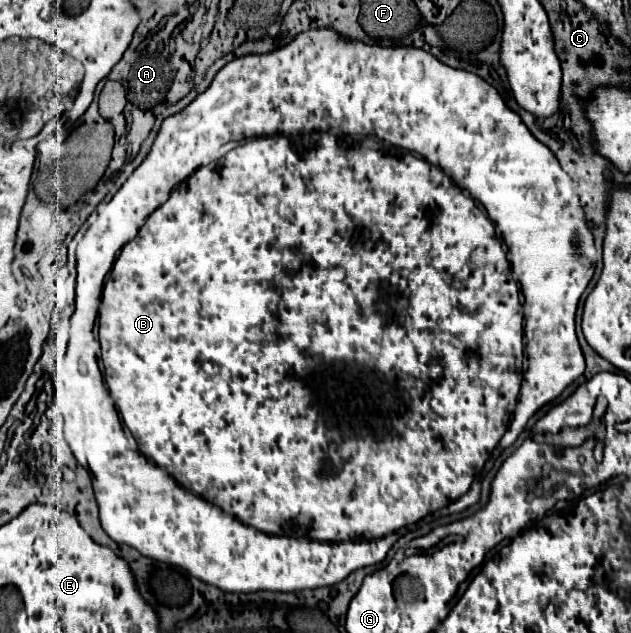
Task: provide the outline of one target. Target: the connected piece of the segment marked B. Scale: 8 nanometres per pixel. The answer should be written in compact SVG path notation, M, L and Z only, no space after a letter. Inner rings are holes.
M307 30L307 32L303 32L303 34L301 34L301 36L297 36L297 38L295 38L295 40L291 40L291 44L287 44L287 46L283 46L283 48L279 48L279 50L273 50L273 52L269 52L269 54L259 54L259 56L257 56L257 54L249 54L249 56L241 56L241 58L235 58L235 60L231 60L231 62L229 62L229 64L227 64L227 66L225 66L225 68L221 68L221 70L219 70L219 72L217 72L217 76L215 76L215 80L213 80L213 84L211 84L211 86L209 86L209 88L207 88L207 90L205 90L205 92L203 92L203 94L199 94L199 96L197 96L197 98L195 98L195 100L193 100L193 102L191 102L191 104L189 104L189 106L187 106L187 108L185 108L185 110L181 110L181 112L179 112L179 114L175 114L175 116L169 116L169 118L167 118L167 120L165 120L165 122L163 122L163 124L161 124L161 130L159 130L159 134L157 134L157 138L155 138L155 142L153 142L153 146L151 146L151 152L149 152L149 156L147 156L147 158L145 158L145 160L143 160L143 164L141 164L141 166L139 166L139 168L137 168L137 170L135 170L135 172L133 172L133 174L131 174L131 176L129 176L129 178L127 178L127 182L125 182L125 183L124 183L124 184L123 184L123 186L121 186L121 188L119 188L119 192L117 192L117 194L115 194L115 196L113 196L113 198L112 198L112 199L111 199L111 202L109 202L109 204L107 204L107 205L106 205L106 207L105 207L105 208L104 208L104 209L103 209L103 212L101 212L101 214L99 214L99 216L98 216L98 218L97 218L97 220L95 220L95 222L93 222L93 224L91 224L91 226L89 226L89 230L87 230L87 232L85 232L85 236L83 236L83 238L81 238L81 240L79 240L79 244L77 244L77 308L75 308L75 314L73 314L73 316L71 316L71 338L69 338L69 340L71 340L71 342L69 342L69 348L67 348L67 354L65 354L65 360L63 360L63 364L61 364L61 366L57 366L57 370L55 370L55 374L53 374L53 382L55 382L55 406L57 406L57 408L59 408L59 410L61 410L61 414L63 414L63 432L65 432L65 440L67 440L67 444L69 444L69 448L71 448L71 452L73 452L73 456L75 456L75 458L77 458L77 462L79 462L79 464L81 464L81 466L83 466L83 468L87 468L87 470L90 470L90 473L91 473L91 478L93 478L93 488L99 488L99 494L97 494L97 496L99 496L99 500L97 500L97 504L99 504L99 516L101 516L101 526L103 526L103 530L105 530L105 532L107 532L107 534L109 534L109 538L111 538L111 540L115 540L115 542L119 542L119 544L127 544L127 546L131 546L131 548L135 548L135 550L139 550L139 552L141 552L141 554L143 554L143 556L149 556L149 558L153 558L153 560L161 560L161 562L171 562L171 564L175 564L175 566L181 566L181 568L183 568L183 570L187 570L187 572L191 572L191 576L195 576L195 578L199 578L199 580L203 580L203 582L207 582L207 584L211 584L211 586L217 586L217 588L223 588L223 590L225 590L225 592L243 592L243 594L247 594L247 592L259 592L259 590L271 590L271 592L301 592L301 590L315 590L315 588L323 588L323 586L335 586L335 584L339 584L339 582L341 582L341 580L343 580L343 572L355 572L355 570L359 570L359 568L365 568L365 566L373 566L373 564L379 564L379 562L381 562L381 560L383 560L383 558L385 558L385 556L387 556L387 552L389 552L389 548L391 548L391 546L393 546L393 542L395 542L395 534L391 534L391 532L395 532L395 530L399 530L399 528L403 528L403 526L407 526L407 524L413 524L413 522L417 522L417 520L421 520L421 518L423 518L423 516L427 516L427 514L429 514L429 512L435 512L435 510L441 510L441 508L445 508L445 506L447 506L447 504L450 504L450 505L453 505L453 506L454 506L454 505L455 505L455 513L460 513L460 512L462 512L462 511L463 511L463 510L465 510L465 509L467 509L467 508L468 508L468 507L470 507L470 506L472 506L472 505L474 505L474 504L476 504L476 503L478 503L478 502L479 502L479 500L480 500L480 494L481 494L481 486L477 486L477 485L478 485L478 483L480 483L480 482L474 482L474 483L476 483L476 484L474 484L474 485L475 485L475 486L471 486L471 484L473 484L473 480L475 480L475 476L477 476L477 474L479 474L479 472L481 472L481 470L483 470L483 471L482 471L482 472L489 472L489 471L490 471L490 470L491 470L491 469L492 469L492 468L493 468L493 465L494 465L494 461L495 461L495 460L496 460L496 459L497 459L497 458L498 458L498 457L499 457L499 456L500 456L500 454L501 454L501 453L502 453L502 451L503 451L503 450L504 450L504 449L505 449L505 448L507 448L507 446L511 446L511 444L513 444L513 442L515 442L515 440L517 440L517 436L519 436L519 434L521 434L521 432L523 432L523 430L525 430L525 424L527 424L527 422L529 422L529 418L531 418L531 416L533 416L533 414L535 414L535 412L537 412L537 410L539 410L539 408L543 408L543 406L545 406L545 404L549 404L549 402L553 402L553 400L555 400L555 398L559 398L559 396L561 396L561 394L563 394L563 390L565 390L565 388L567 388L567 386L571 386L571 384L573 384L573 382L575 382L575 380L577 380L577 378L579 378L579 376L581 376L581 374L583 374L583 372L585 372L585 360L583 360L583 352L581 352L581 348L579 348L579 342L577 342L577 334L575 334L575 312L577 312L577 304L579 304L579 298L581 298L581 294L583 294L583 292L585 292L585 288L587 288L587 284L589 284L589 280L591 280L591 276L593 276L593 270L595 270L595 260L597 260L597 250L595 250L595 242L593 242L593 234L591 234L591 230L589 230L589 228L587 228L587 224L585 224L585 214L583 214L583 206L581 206L581 202L579 202L579 196L577 196L577 192L575 192L575 184L573 184L573 180L571 180L571 178L569 178L569 176L567 176L567 174L565 174L565 172L563 172L563 168L561 168L561 166L559 166L559 162L557 162L557 158L555 158L555 156L553 156L553 152L551 152L551 150L549 150L549 148L547 148L547 146L545 146L545 144L541 144L541 142L539 142L539 140L537 140L537 138L535 138L535 136L533 136L533 134L531 134L531 132L529 132L529 130L527 130L527 126L525 126L525 124L523 124L523 120L521 120L521 118L519 118L519 116L517 116L517 114L515 114L515 112L513 112L513 110L509 110L509 108L507 108L507 104L505 104L505 102L503 102L503 98L501 98L501 94L499 94L499 92L497 92L497 90L495 90L495 88L493 88L493 86L491 86L491 84L487 84L487 82L485 82L485 80L483 80L483 78L479 78L479 76L475 76L475 74L471 74L471 72L465 72L465 70L455 70L455 68L451 68L451 66L447 66L447 64L443 64L443 62L439 62L439 60L437 60L437 58L435 58L435 56L431 56L431 54L429 54L429 52L425 52L425 50L417 50L417 48L381 48L381 46L369 46L369 44L363 44L363 42L345 42L345 40L341 40L341 38L339 38L339 36L337 36L337 34L335 34L335 32L333 32L333 30L329 30L329 32L321 32L321 30ZM243 138L255 138L255 140L249 140L249 142L245 142L245 144L241 144L241 146L237 146L237 148L235 148L235 150L231 150L231 152L227 152L227 154L225 154L225 156L223 156L223 158L219 158L219 160L215 160L215 154L216 154L216 153L217 153L217 150L219 150L219 148L221 148L221 146L223 146L223 144L227 144L227 142L229 142L229 140L243 140ZM461 188L467 188L467 190L469 190L469 192L471 192L471 196L473 196L473 198L475 198L475 200L479 200L479 202L481 202L481 204L483 204L483 206L485 206L485 210L487 210L487 214L489 214L489 218L491 218L491 220L489 220L489 218L487 218L487 214L485 214L485 212L483 212L483 210L481 210L481 208L479 208L479 206L477 206L477 204L475 204L475 200L473 200L473 198L469 198L469 196L467 196L467 194L463 194L463 190L461 190ZM491 222L493 222L493 224L495 224L495 226L497 226L497 232L499 232L499 234L501 234L501 240L503 240L503 244L505 244L505 248L507 248L507 258L505 258L505 252L503 252L503 246L501 246L501 242L499 242L499 238L497 238L497 232L495 232L495 226L493 226L493 224L491 224ZM511 272L513 272L513 276L515 276L515 280L517 280L517 282L519 282L519 286L521 286L521 292L523 292L523 298L525 298L525 301L524 301L524 302L523 302L523 305L521 305L521 302L519 302L519 288L517 288L517 282L515 282L515 280L513 280L513 276L511 276ZM97 308L99 308L99 340L97 340L97 338L95 338L95 334L93 334L93 328L95 328L95 318L97 318ZM99 342L101 342L101 358L103 358L103 366L105 366L105 372L103 372L103 374L101 374L101 370L99 370L99 364L97 364L97 354L99 354ZM115 406L117 406L117 408L119 408L119 414L121 414L121 418L123 418L123 422L125 422L125 426L127 426L127 428L129 428L129 430L131 430L131 434L135 434L135 436L137 436L137 444L139 444L139 450L141 450L141 452L143 452L143 454L141 454L141 452L137 452L137 450L133 450L133 448L131 448L131 444L129 444L129 440L127 440L127 434L125 434L125 432L123 432L123 426L121 426L121 420L119 420L119 414L117 414L117 410L115 410Z

